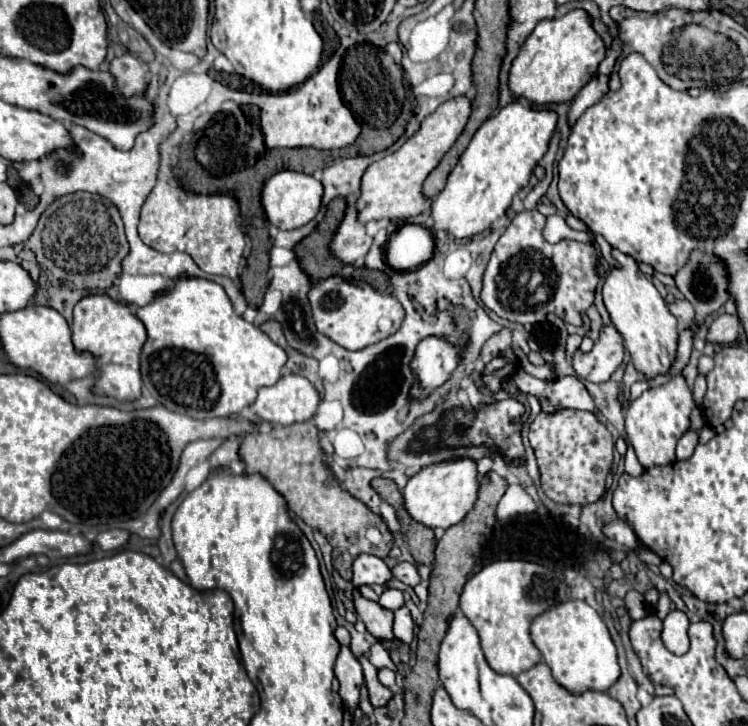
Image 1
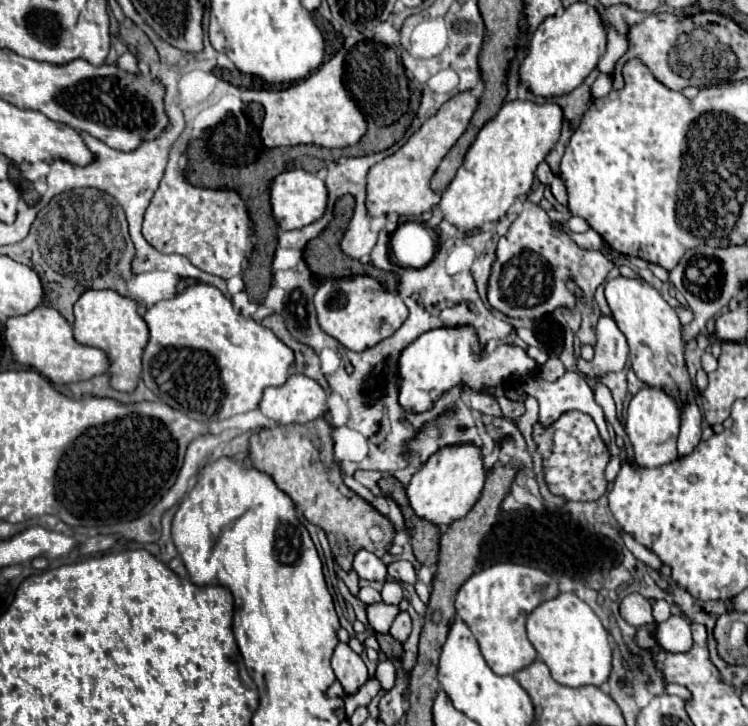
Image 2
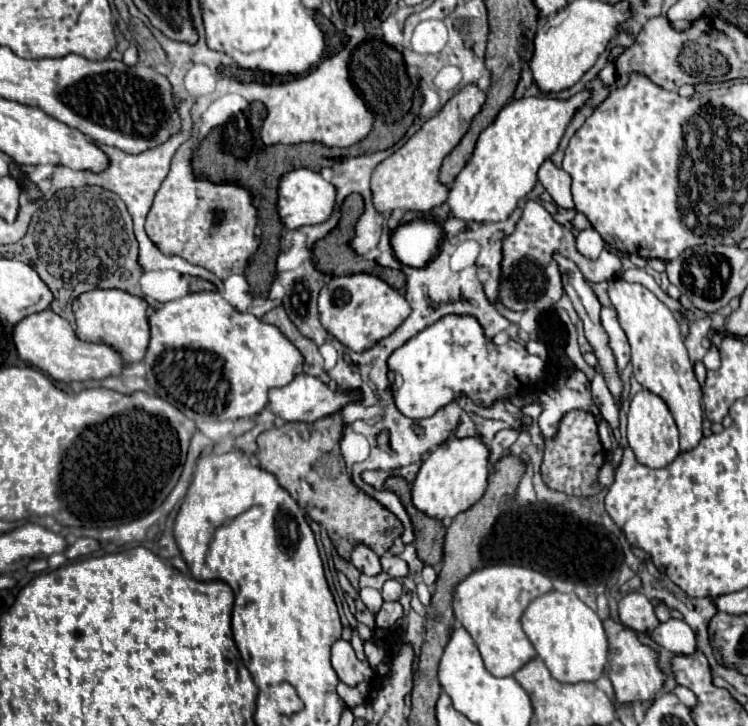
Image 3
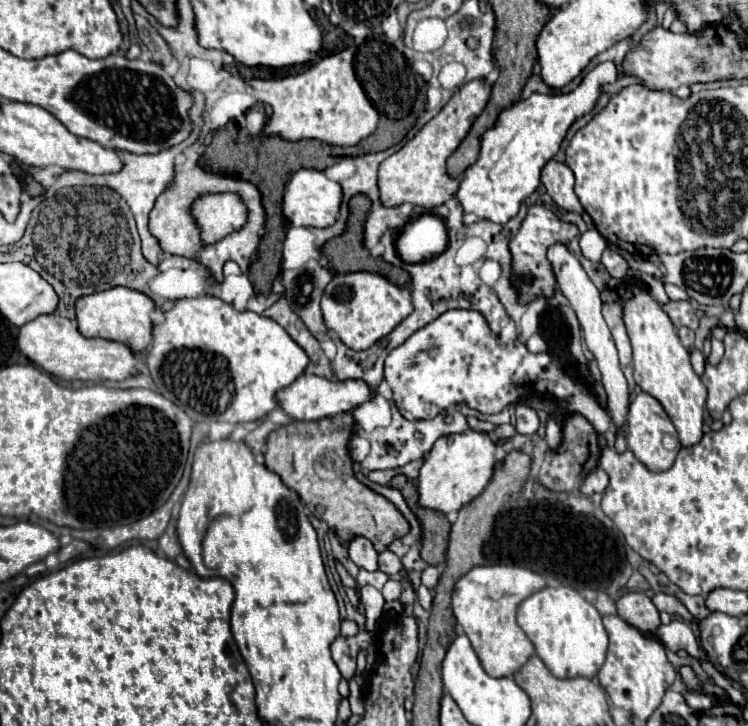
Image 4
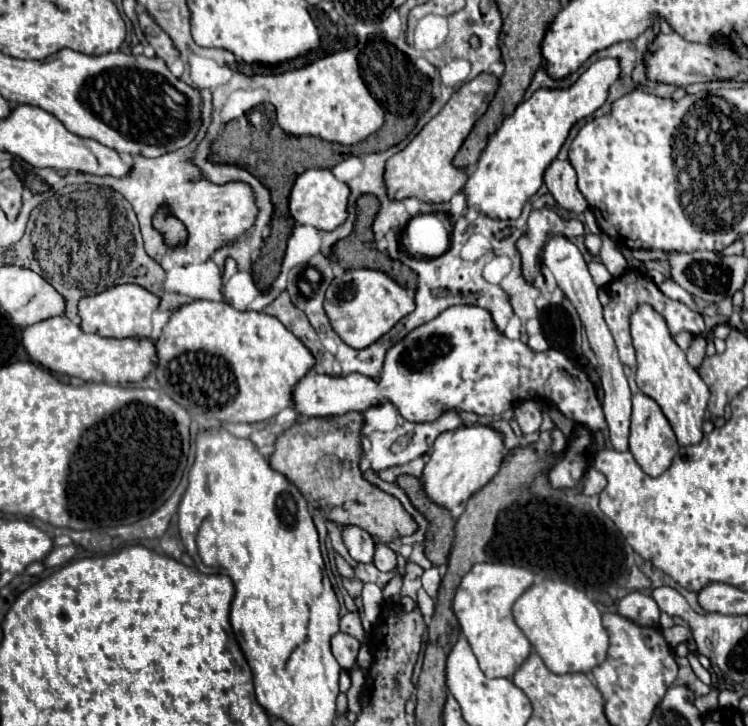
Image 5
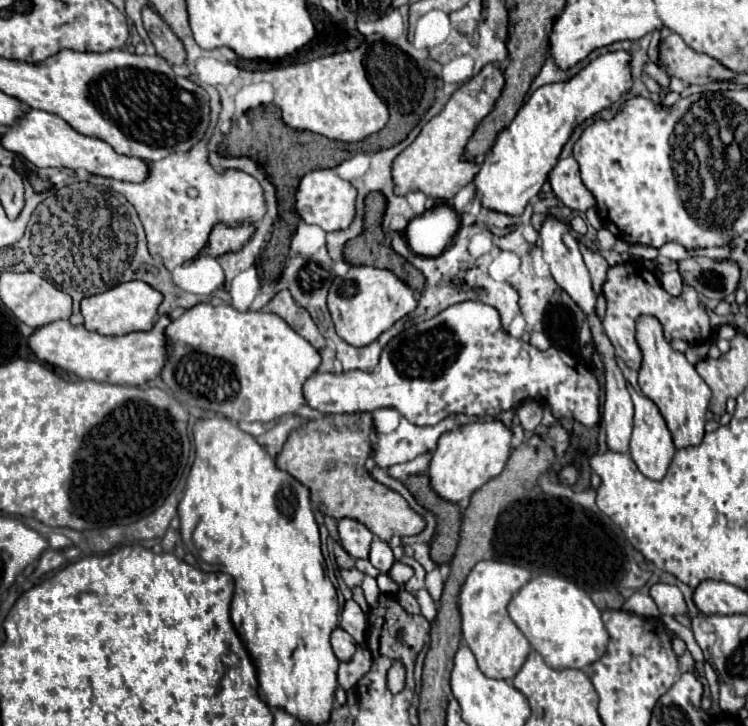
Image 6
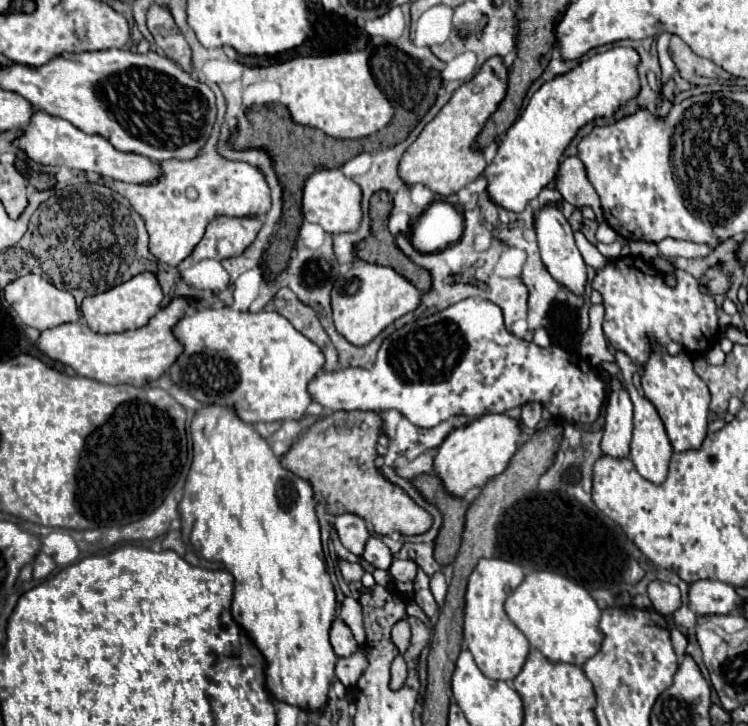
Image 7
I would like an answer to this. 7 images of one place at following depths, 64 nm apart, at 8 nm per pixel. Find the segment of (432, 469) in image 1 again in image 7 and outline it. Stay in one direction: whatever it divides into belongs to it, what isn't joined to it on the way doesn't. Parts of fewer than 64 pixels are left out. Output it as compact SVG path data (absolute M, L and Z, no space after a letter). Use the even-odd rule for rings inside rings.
M486 414L474 422L470 422L468 426L460 426L460 428L454 428L446 438L444 442L440 444L438 448L438 456L434 458L434 472L440 476L444 488L454 494L454 496L464 496L470 488L474 486L484 486L490 478L498 476L510 462L510 458L514 456L516 448L518 448L518 440L522 436L522 430L520 430L520 422L508 414Z

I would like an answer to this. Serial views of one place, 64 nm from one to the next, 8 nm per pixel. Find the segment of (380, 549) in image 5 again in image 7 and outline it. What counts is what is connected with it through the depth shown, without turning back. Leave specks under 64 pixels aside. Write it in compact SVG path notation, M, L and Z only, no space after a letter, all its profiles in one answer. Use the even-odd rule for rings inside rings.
M378 536L368 538L368 544L364 548L362 558L366 562L370 562L374 568L382 568L382 570L388 570L392 564L392 552L388 550L388 546Z

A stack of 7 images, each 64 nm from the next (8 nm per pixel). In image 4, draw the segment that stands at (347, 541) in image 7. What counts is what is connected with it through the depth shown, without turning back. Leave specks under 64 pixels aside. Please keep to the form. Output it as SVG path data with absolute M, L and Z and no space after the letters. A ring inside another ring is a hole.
M356 536L354 540L350 540L348 552L350 552L350 558L356 566L366 568L366 570L376 570L378 568L378 552L374 550L374 546L368 538Z

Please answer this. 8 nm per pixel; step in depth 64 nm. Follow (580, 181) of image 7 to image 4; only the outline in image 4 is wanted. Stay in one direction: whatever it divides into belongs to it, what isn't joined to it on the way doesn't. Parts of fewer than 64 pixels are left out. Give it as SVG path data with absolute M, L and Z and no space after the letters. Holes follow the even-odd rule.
M550 160L544 168L542 168L542 184L546 186L548 194L552 196L552 200L570 212L582 214L584 208L574 192L574 176L572 170L558 160Z

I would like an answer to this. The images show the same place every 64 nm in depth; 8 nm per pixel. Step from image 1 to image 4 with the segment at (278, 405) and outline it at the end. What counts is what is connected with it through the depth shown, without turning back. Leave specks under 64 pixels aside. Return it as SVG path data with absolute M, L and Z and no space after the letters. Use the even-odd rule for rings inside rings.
M302 374L288 388L276 394L282 410L290 414L294 420L320 420L326 416L336 416L342 412L350 412L364 402L374 398L374 390L364 384L364 380L326 380L316 374Z

